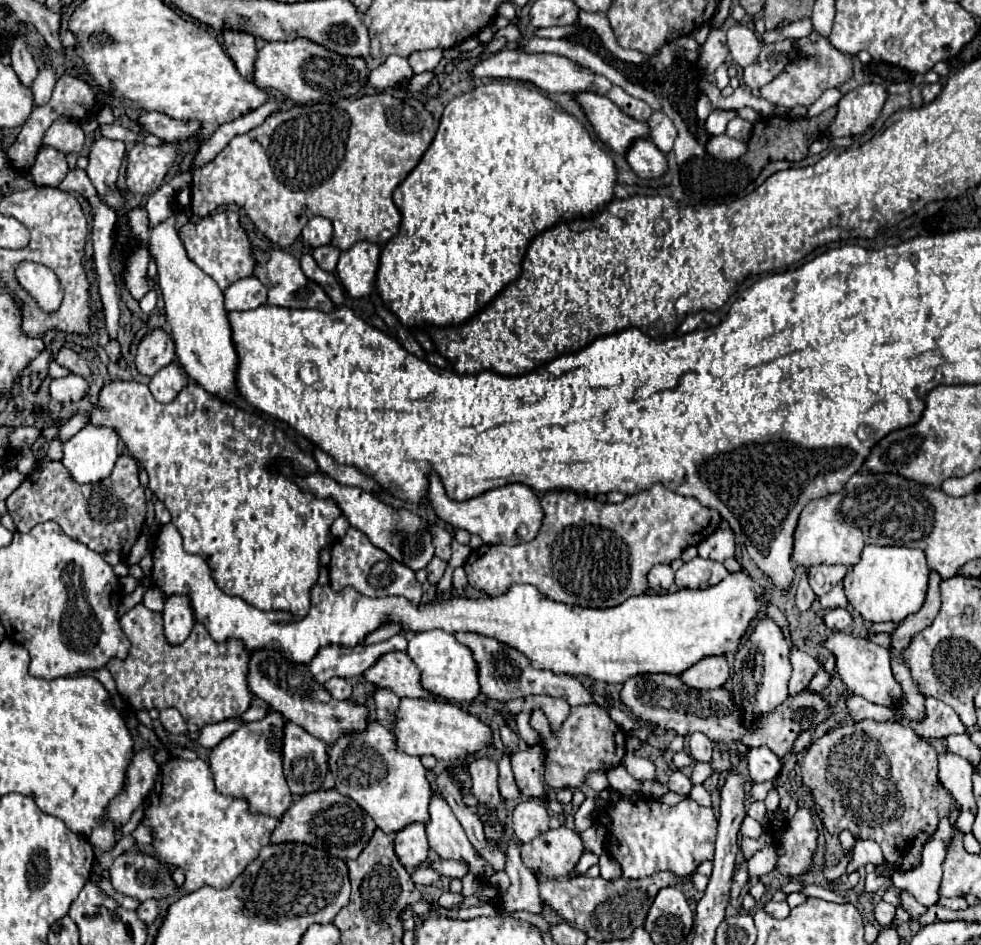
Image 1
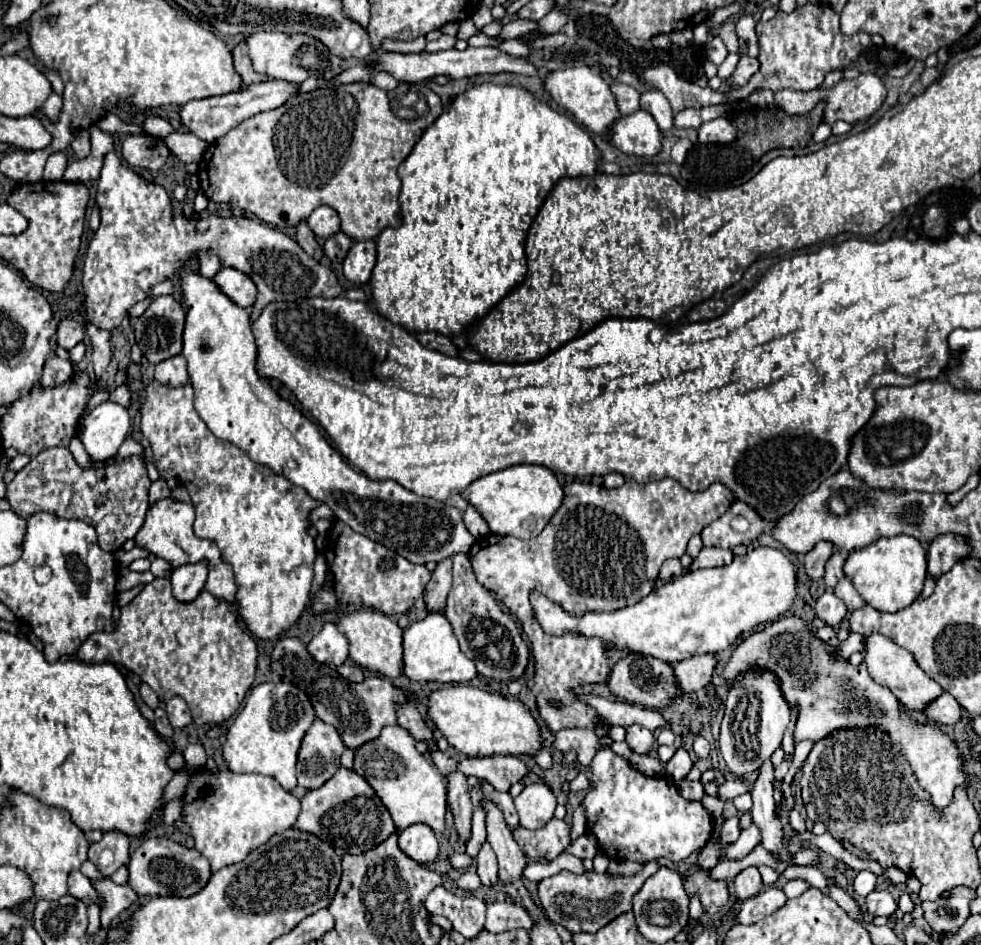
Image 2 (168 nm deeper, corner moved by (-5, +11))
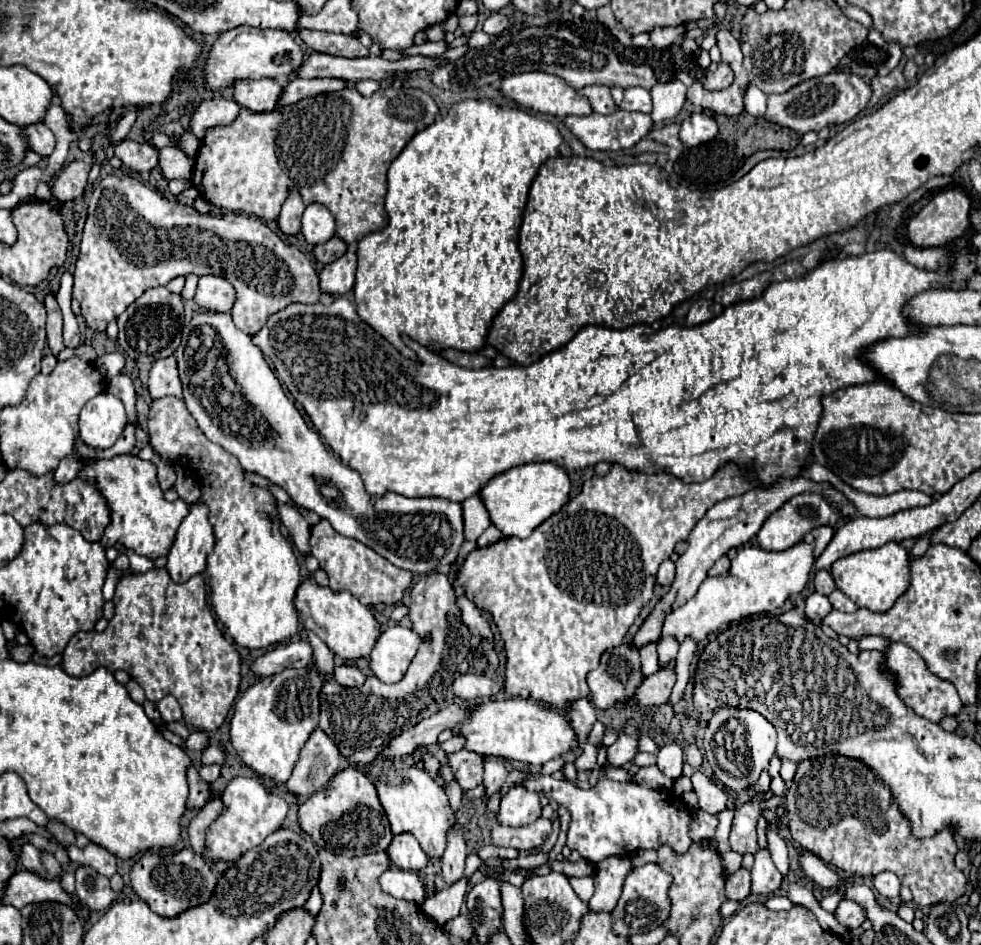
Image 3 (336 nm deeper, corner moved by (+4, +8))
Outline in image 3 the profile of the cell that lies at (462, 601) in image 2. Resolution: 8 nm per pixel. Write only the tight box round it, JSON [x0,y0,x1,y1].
[458,598,492,650]

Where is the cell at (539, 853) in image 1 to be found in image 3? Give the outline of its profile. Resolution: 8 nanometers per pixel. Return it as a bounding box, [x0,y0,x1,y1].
[490,816,552,852]

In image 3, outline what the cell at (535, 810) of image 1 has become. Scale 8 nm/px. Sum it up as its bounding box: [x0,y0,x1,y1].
[498,786,542,826]

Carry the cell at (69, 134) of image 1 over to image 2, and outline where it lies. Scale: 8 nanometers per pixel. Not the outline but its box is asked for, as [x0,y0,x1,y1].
[71,129,91,159]

